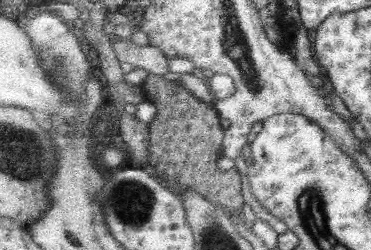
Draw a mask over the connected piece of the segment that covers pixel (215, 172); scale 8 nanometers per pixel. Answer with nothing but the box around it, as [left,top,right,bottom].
[143,74,243,217]

